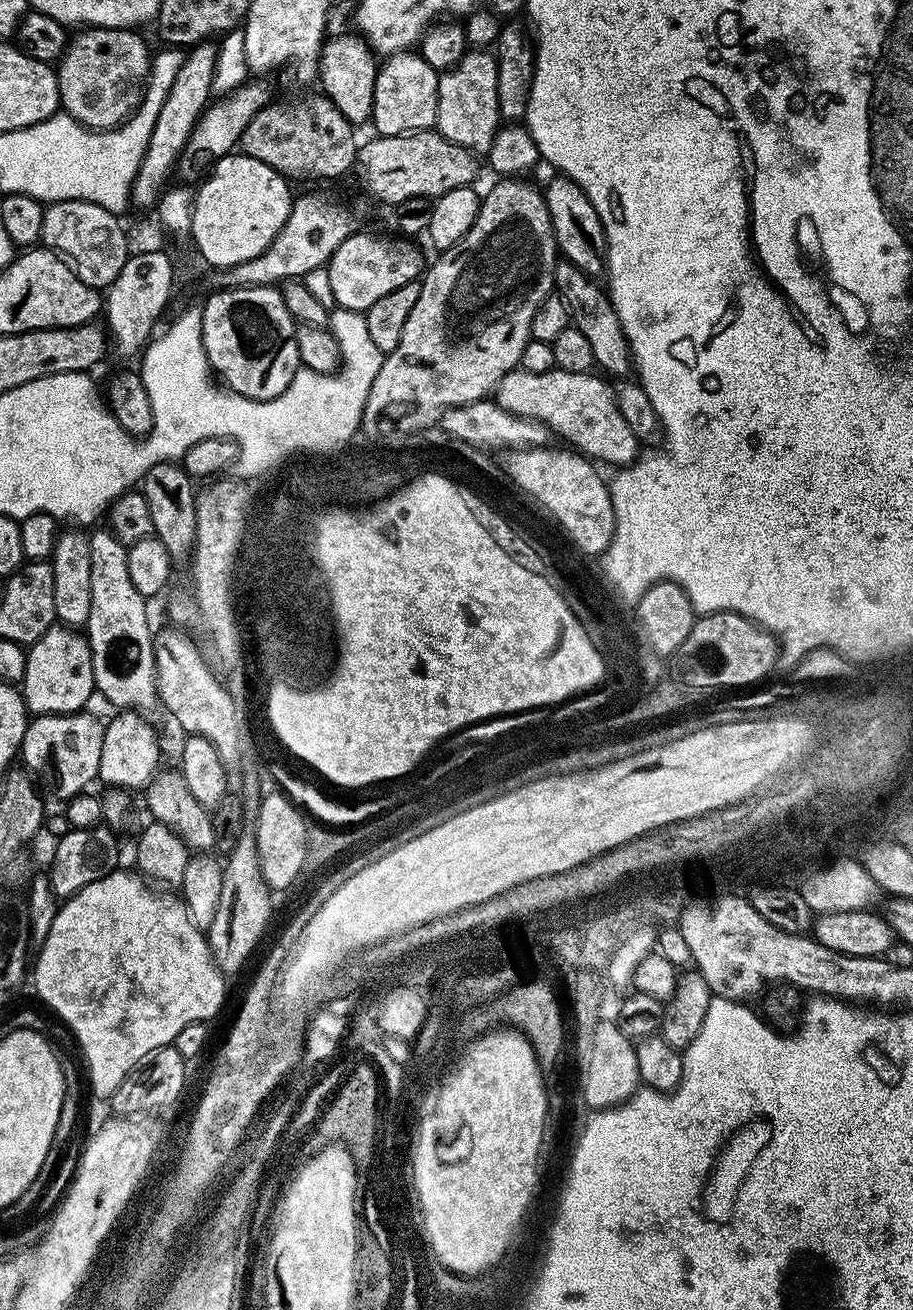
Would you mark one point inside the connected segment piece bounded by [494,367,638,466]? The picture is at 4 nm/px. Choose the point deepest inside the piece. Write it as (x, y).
(581, 408)

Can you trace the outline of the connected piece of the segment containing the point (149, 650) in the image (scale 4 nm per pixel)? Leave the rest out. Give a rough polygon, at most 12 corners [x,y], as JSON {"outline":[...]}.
{"outline":[[91,533],[96,692],[116,710],[158,708],[154,628],[129,549]]}

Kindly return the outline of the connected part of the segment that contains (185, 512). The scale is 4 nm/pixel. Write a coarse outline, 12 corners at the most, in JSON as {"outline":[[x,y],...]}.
{"outline":[[156,464],[142,481],[154,536],[173,561],[196,546],[193,477]]}

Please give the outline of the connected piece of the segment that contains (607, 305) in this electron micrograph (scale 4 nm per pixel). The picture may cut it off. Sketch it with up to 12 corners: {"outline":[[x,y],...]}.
{"outline":[[557,263],[554,292],[612,378],[633,371],[632,347],[597,281]]}

